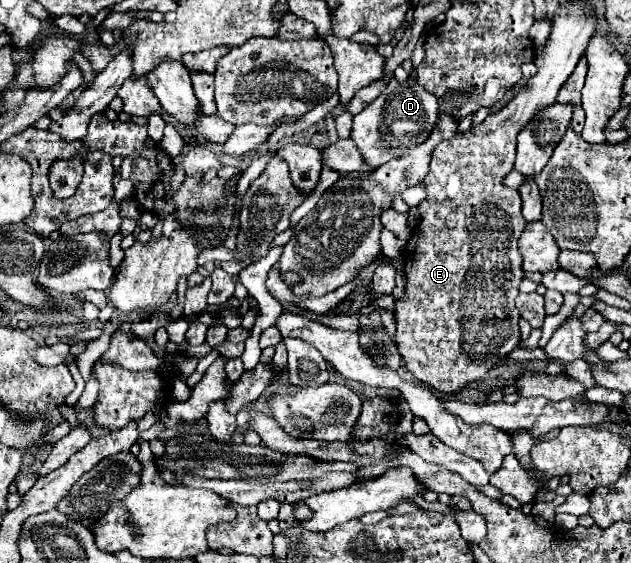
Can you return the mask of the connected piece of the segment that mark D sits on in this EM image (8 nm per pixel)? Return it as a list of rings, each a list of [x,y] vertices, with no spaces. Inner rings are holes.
[[[393,76],[387,82],[385,90],[371,104],[367,104],[367,108],[363,108],[357,116],[353,116],[351,138],[355,140],[365,162],[375,170],[381,164],[403,156],[403,152],[407,152],[415,144],[427,140],[431,128],[435,128],[437,116],[439,116],[439,106],[437,98],[431,92],[427,92],[411,78],[399,82]]]

